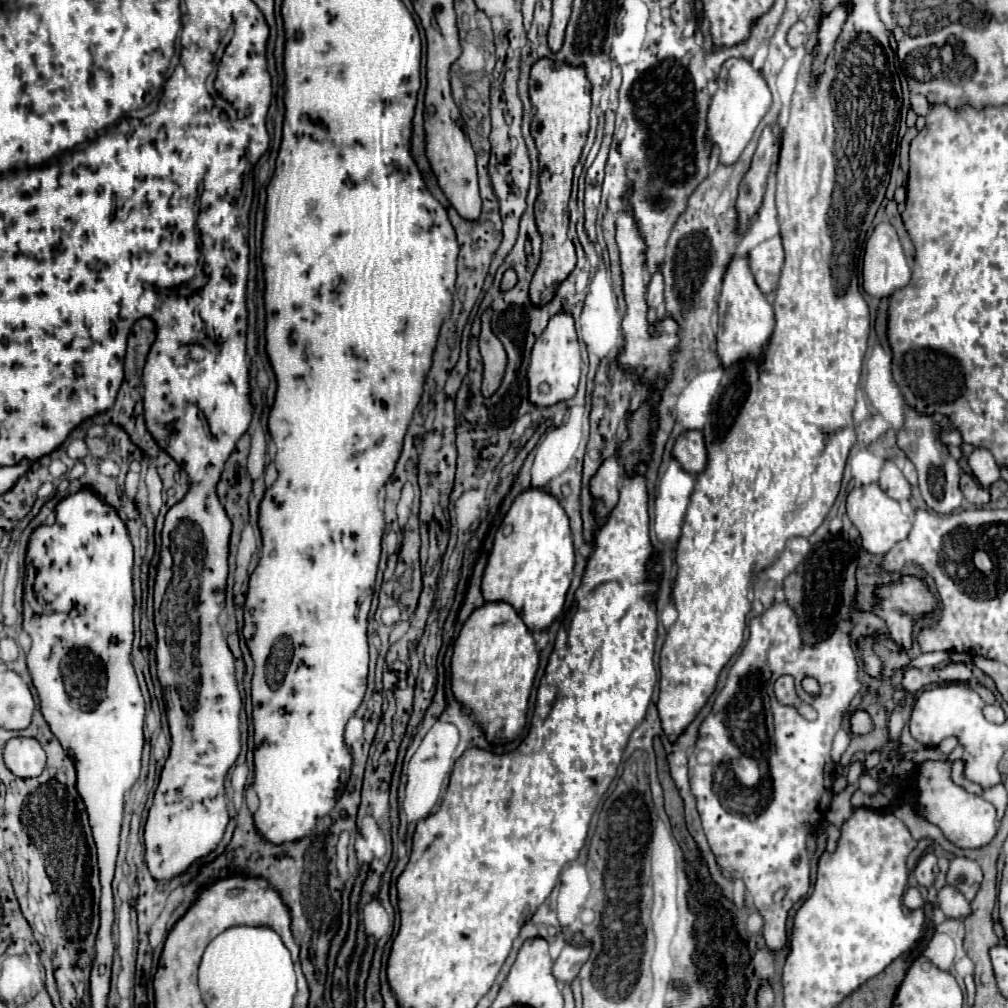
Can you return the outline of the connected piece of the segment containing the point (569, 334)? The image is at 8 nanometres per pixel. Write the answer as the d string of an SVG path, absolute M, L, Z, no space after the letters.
M560 312L554 318L550 318L548 328L544 334L536 340L530 356L530 366L526 370L528 378L528 388L530 388L530 402L536 408L546 408L554 406L558 402L570 400L576 394L578 380L580 380L580 348L578 348L578 338L574 330L574 318Z

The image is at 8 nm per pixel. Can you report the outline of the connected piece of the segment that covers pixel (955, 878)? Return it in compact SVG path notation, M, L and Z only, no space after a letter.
M954 858L950 862L946 882L950 886L958 888L966 896L966 900L974 900L974 896L980 888L980 882L982 882L982 870L974 860Z

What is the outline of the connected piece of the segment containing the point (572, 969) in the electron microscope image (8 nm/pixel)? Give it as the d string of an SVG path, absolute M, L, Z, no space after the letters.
M566 944L552 966L552 976L562 984L570 984L576 978L576 974L580 972L582 964L588 960L588 956L590 956L588 946Z

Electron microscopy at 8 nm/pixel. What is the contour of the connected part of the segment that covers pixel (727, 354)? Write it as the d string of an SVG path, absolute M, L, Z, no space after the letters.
M734 260L728 266L724 284L722 284L722 294L718 300L718 358L722 368L730 368L730 364L738 360L762 360L762 352L766 350L766 344L772 336L774 330L774 312L772 306L768 304L766 296L760 292L760 288L754 282L754 276L750 272L748 260Z

